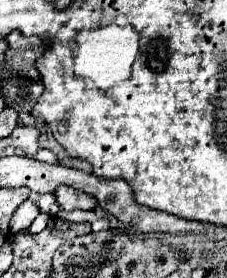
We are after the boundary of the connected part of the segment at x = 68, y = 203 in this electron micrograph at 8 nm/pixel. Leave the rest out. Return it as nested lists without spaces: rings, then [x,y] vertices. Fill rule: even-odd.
[[[60,186],[56,188],[56,200],[60,204],[62,210],[94,210],[96,208],[96,200],[94,196],[86,194],[86,192],[78,192],[76,188],[70,188],[70,186]]]

